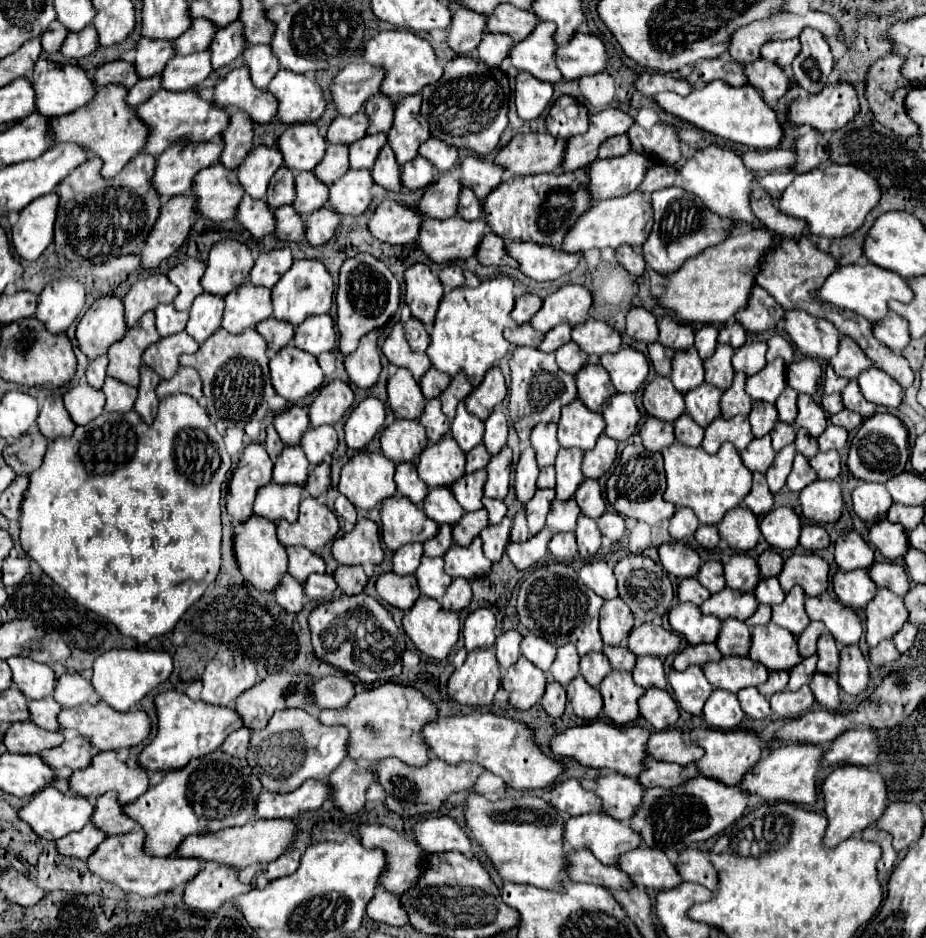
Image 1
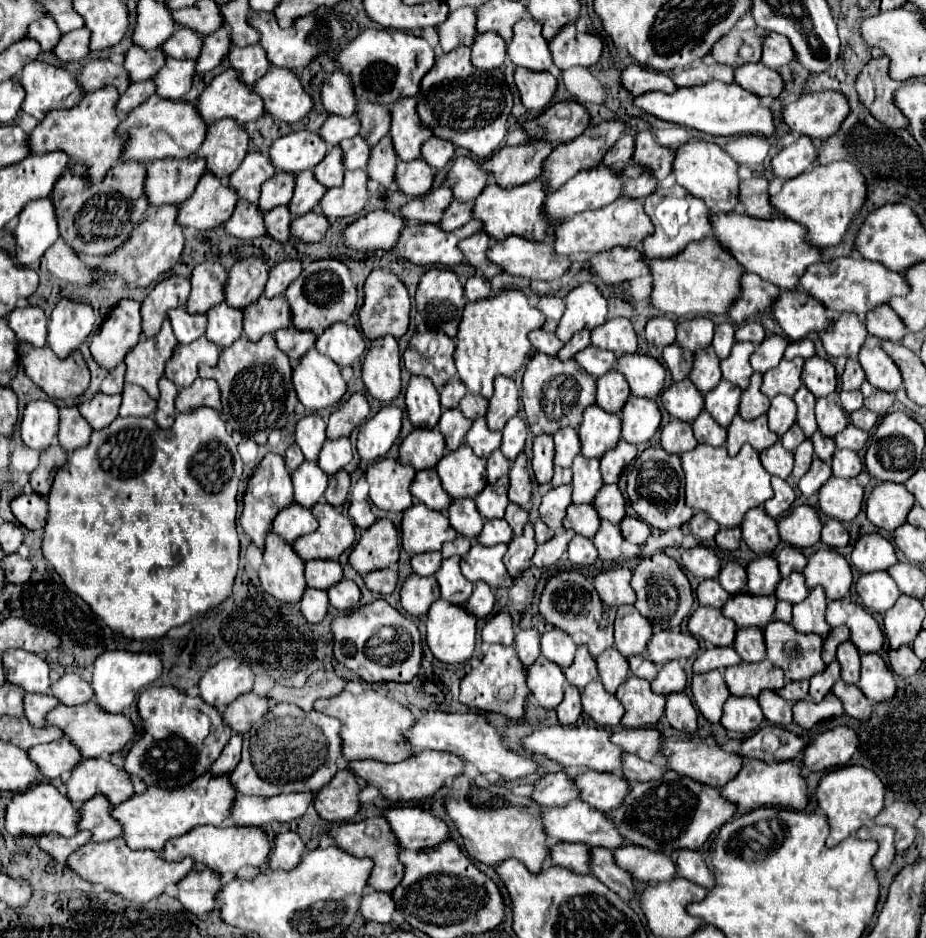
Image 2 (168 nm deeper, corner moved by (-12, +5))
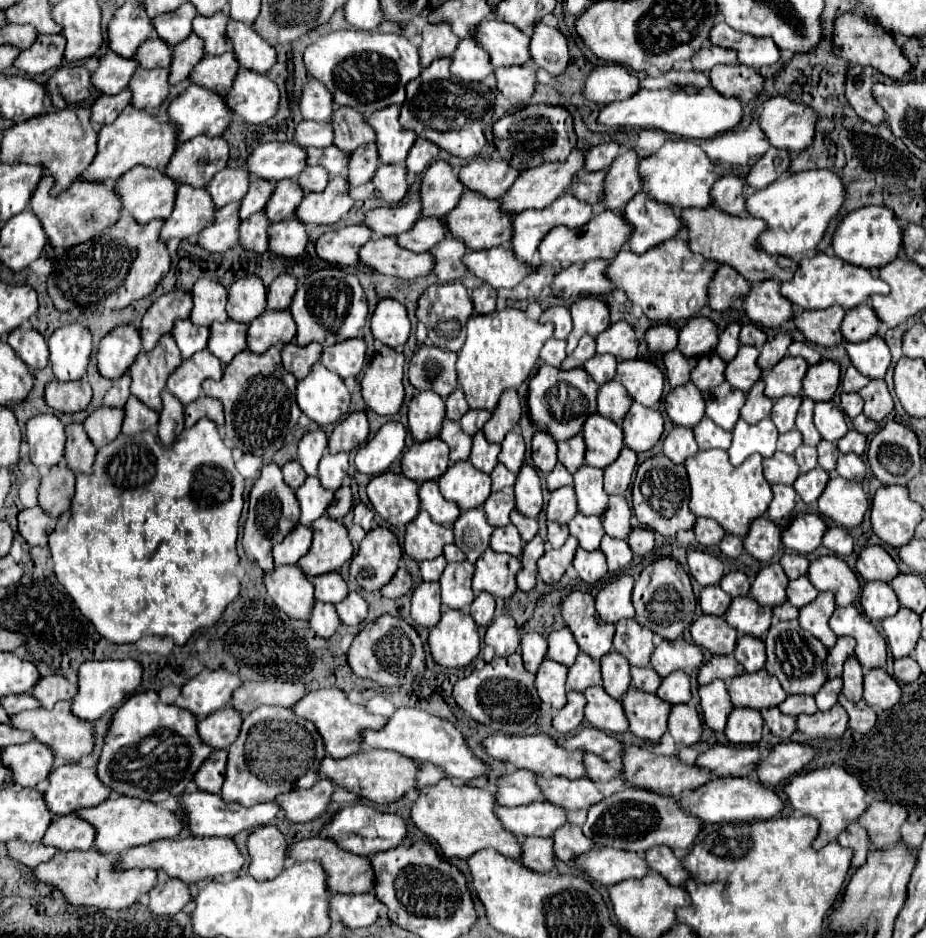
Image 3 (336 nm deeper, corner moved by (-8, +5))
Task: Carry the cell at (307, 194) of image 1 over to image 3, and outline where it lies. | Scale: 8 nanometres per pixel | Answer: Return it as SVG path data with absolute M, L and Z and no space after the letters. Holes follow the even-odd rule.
M283 179L281 183L277 183L267 207L265 207L265 215L269 215L269 223L277 223L283 221L285 217L291 217L297 209L297 205L303 199L303 191L297 183Z

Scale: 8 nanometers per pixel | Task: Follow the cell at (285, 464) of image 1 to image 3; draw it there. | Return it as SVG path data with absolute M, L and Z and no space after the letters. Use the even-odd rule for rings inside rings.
M307 477L307 481L297 489L297 499L301 503L301 523L311 527L315 519L325 515L329 503L333 501L333 491L321 487L317 477Z

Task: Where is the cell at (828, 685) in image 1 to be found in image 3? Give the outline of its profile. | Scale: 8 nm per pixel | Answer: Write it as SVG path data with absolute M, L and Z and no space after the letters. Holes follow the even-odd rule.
M839 695L839 705L847 711L849 727L857 733L867 733L877 721L877 713L865 701L851 703L851 701L845 699L845 695Z

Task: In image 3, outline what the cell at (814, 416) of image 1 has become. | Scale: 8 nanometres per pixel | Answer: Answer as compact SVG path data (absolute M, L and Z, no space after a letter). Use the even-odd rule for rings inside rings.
M833 401L815 403L815 427L821 437L831 443L839 441L849 431L843 411Z

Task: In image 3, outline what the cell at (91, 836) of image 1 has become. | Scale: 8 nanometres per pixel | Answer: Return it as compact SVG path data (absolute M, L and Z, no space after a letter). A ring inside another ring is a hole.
M9 841L7 855L27 867L37 867L43 861L49 861L57 853L55 847L47 847L41 843L25 843L25 841Z

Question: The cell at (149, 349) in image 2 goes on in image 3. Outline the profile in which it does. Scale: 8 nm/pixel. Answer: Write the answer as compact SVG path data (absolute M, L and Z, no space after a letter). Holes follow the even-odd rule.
M171 335L161 337L157 347L149 353L143 351L129 369L131 393L149 409L161 411L161 391L181 361L175 339Z

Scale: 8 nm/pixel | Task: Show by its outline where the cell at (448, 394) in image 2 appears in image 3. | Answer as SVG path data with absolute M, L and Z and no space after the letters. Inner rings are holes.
M457 389L455 393L451 393L447 397L445 405L447 405L447 419L453 419L453 421L459 421L465 415L465 411L469 411L469 405L467 405L465 395L463 395L461 389Z

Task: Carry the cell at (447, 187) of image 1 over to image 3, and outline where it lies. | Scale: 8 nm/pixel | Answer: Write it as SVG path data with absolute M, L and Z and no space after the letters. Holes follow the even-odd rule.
M409 201L397 207L375 207L365 213L365 225L379 237L397 237L413 227L421 217L421 203Z

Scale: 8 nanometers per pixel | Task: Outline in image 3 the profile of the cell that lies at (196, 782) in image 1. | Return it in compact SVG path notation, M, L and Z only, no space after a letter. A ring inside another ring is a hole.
M115 797L115 799L107 799L95 807L87 807L87 809L79 809L77 817L81 817L83 821L91 823L97 831L95 835L95 843L93 847L97 851L101 851L103 855L119 855L121 851L129 849L129 847L137 847L143 843L151 843L157 839L165 839L165 837L179 837L181 835L181 819L177 819L177 815L169 809L163 809L155 803L147 803L135 797Z

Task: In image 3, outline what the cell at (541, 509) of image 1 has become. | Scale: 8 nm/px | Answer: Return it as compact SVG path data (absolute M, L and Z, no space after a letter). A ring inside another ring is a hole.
M573 485L561 487L551 493L551 499L547 505L549 521L557 521L557 523L565 525L565 523L569 523L569 519L573 519L575 513L577 513L577 499L575 499Z

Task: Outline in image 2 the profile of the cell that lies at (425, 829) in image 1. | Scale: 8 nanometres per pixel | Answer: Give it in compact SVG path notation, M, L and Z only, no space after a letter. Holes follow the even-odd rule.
M391 807L385 817L403 849L421 851L451 837L447 823L421 807Z

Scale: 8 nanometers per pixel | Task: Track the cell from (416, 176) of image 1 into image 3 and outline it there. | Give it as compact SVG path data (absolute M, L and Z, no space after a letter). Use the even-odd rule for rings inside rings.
M379 165L371 183L375 185L379 197L391 205L397 205L407 193L407 171L405 165Z

